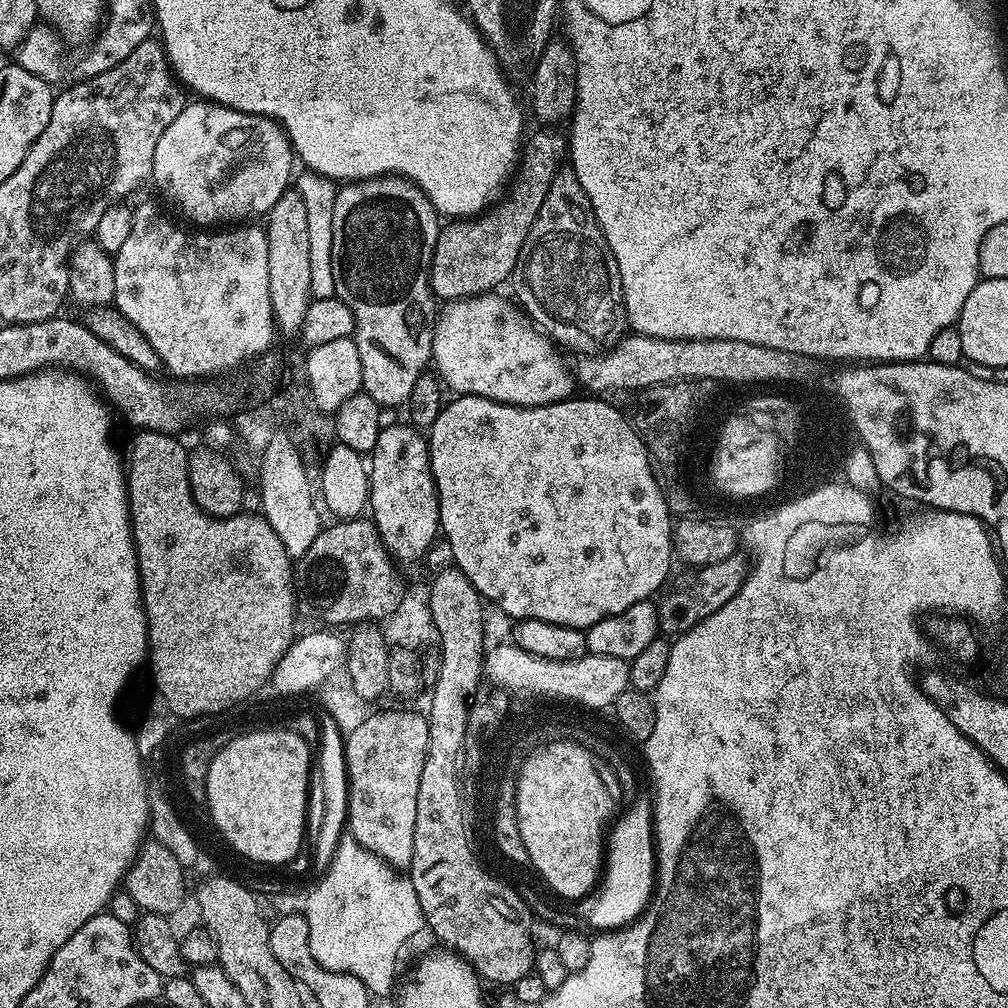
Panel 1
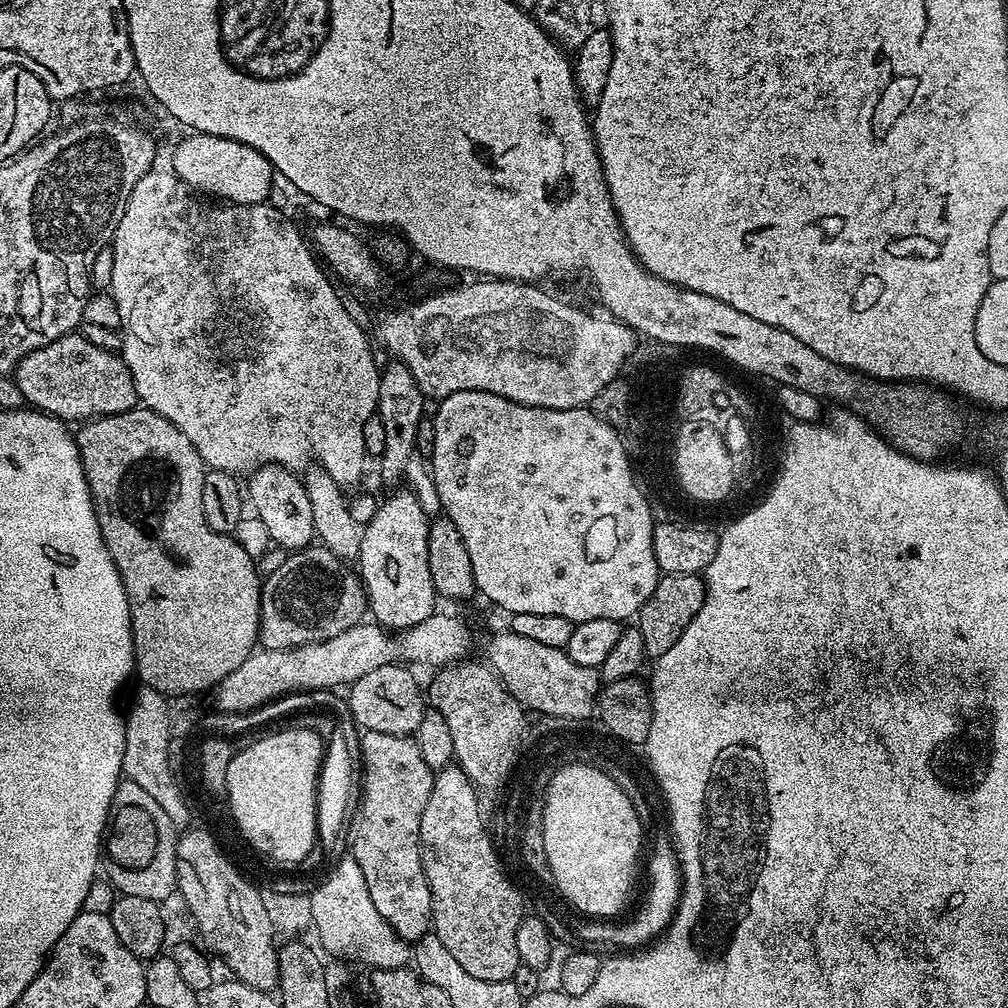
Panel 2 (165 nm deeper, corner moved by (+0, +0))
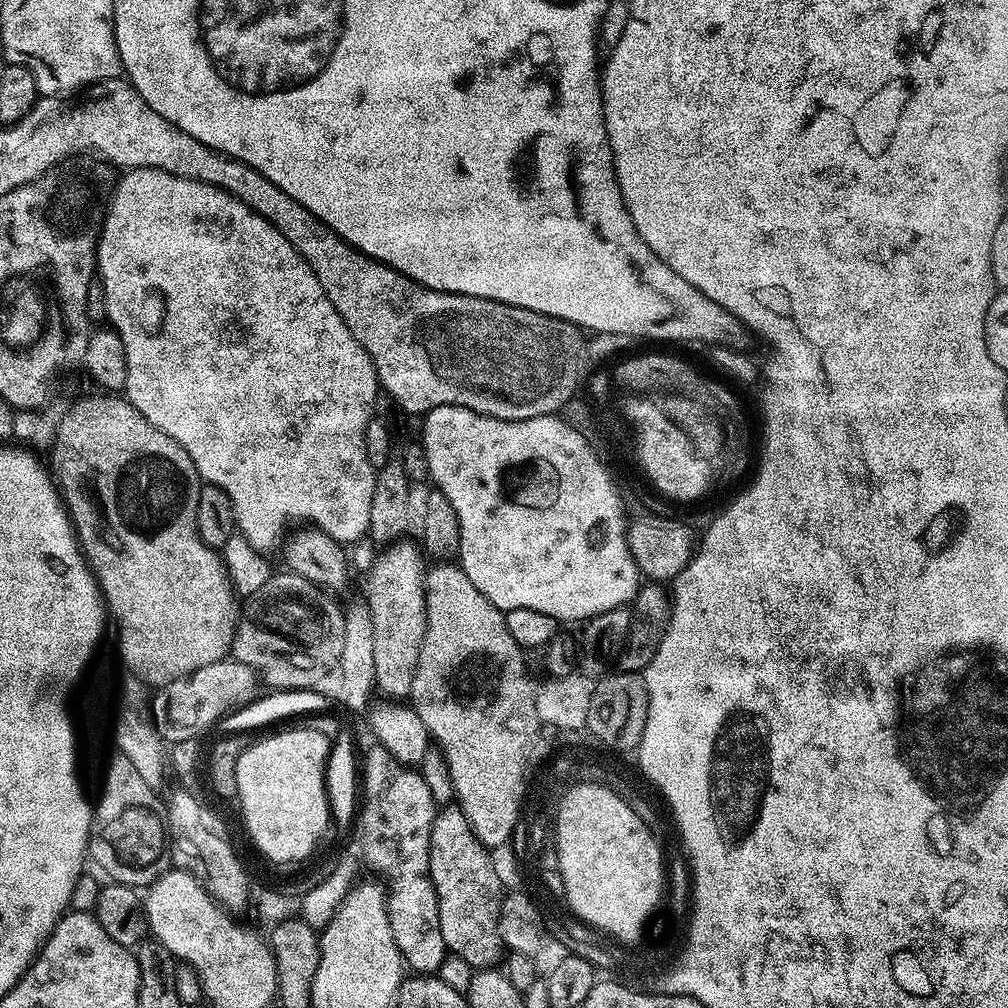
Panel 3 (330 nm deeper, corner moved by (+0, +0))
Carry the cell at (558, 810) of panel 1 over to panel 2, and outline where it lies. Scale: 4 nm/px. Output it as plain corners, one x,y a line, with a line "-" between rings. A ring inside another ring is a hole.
568,768
564,769
564,772
557,776
556,780
553,780
551,791
548,796
548,807
543,809
541,814
542,836
545,840
546,858
550,866
550,874
552,875
551,883
556,886
557,890
573,904
573,909
576,912
585,911
587,913
597,912
612,912
616,909
617,904
621,901
626,904
629,903
630,894
628,891
632,888
632,883
636,880
636,863
641,863
642,843
639,841
640,830
637,827
636,818
632,813
632,808
629,808
628,800
624,800
624,796
617,792
617,788
612,784
611,780
605,779
598,772
593,771
591,768

